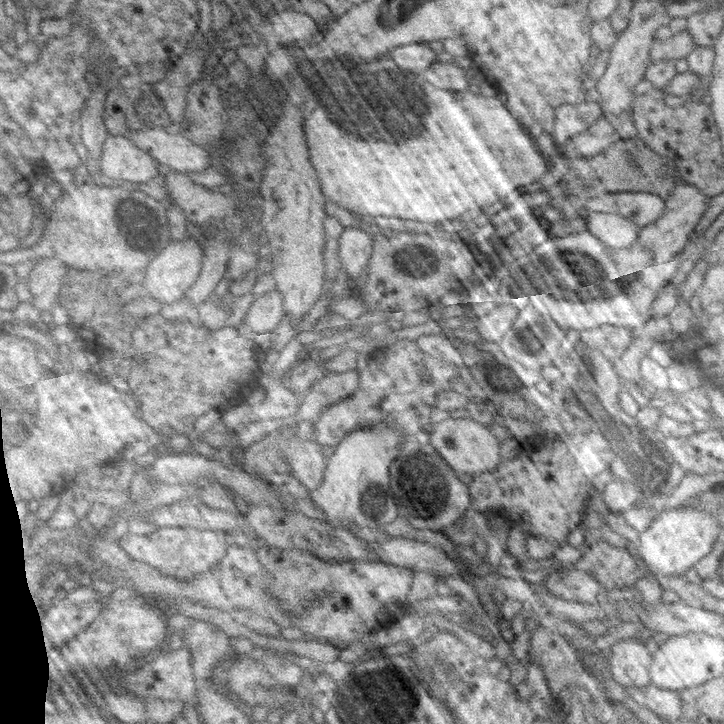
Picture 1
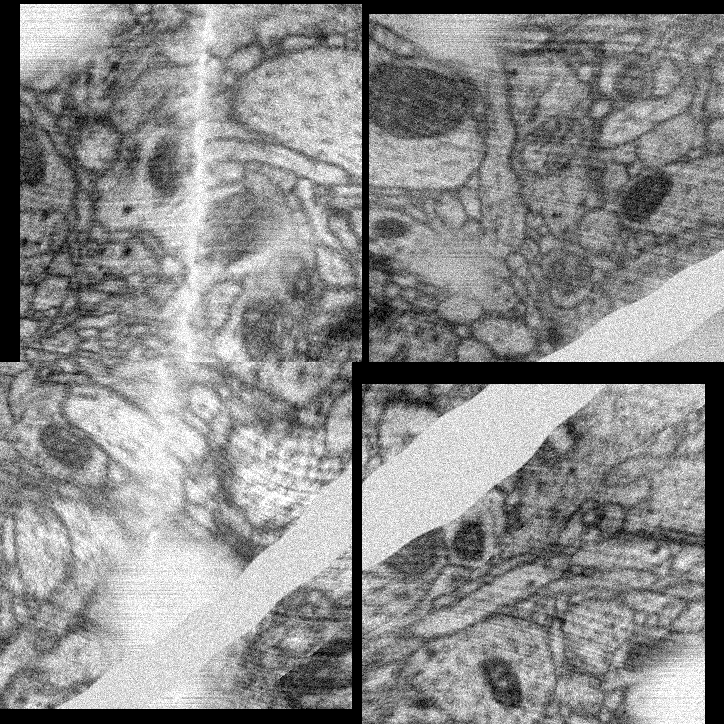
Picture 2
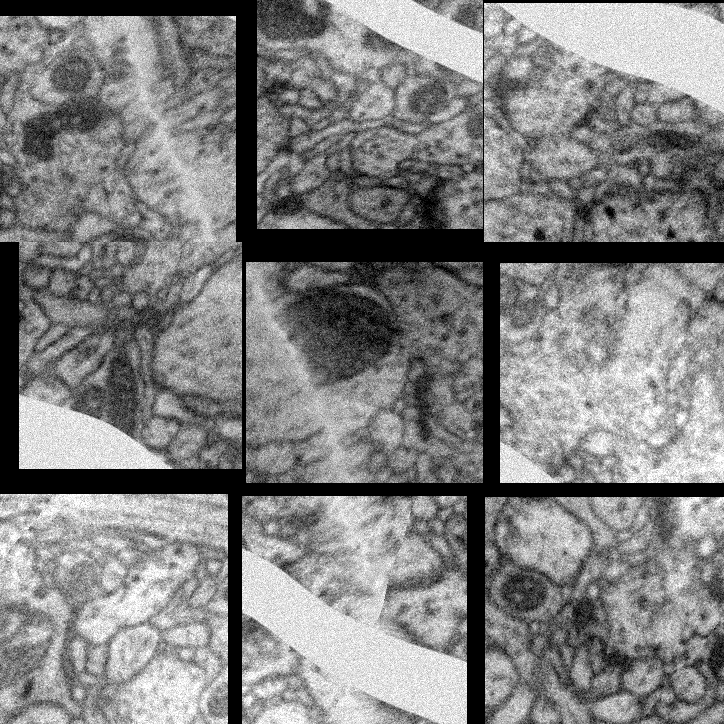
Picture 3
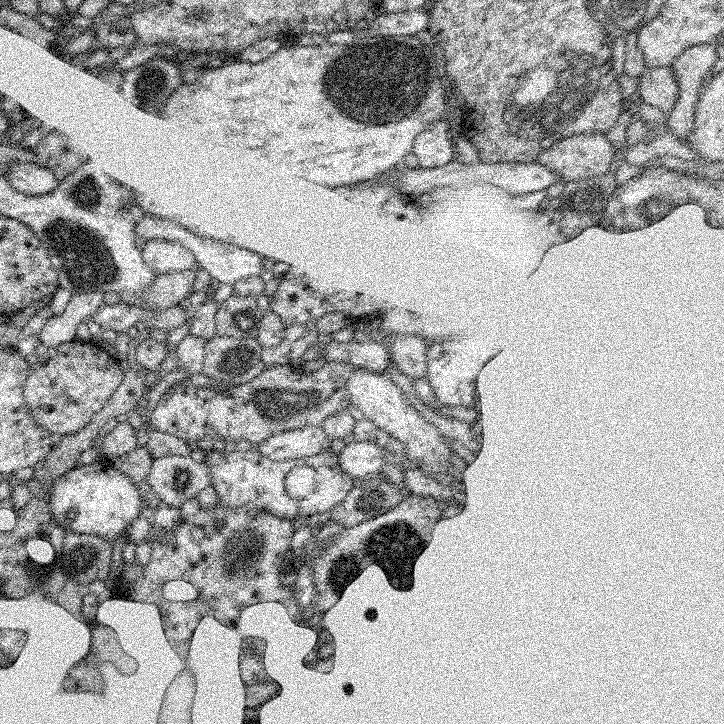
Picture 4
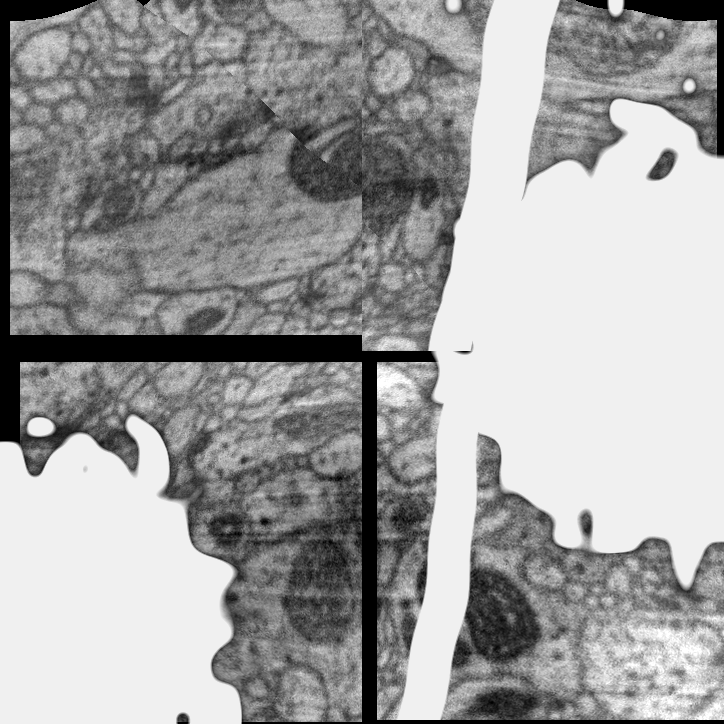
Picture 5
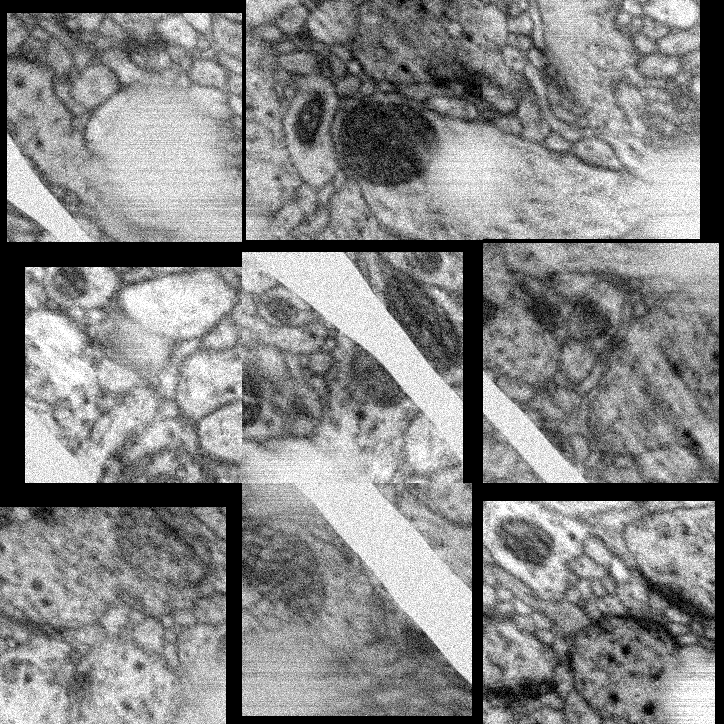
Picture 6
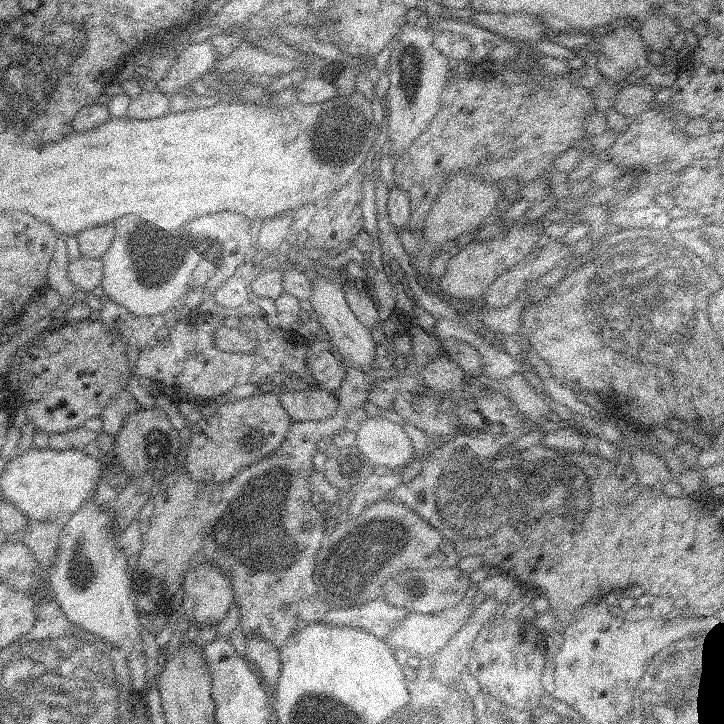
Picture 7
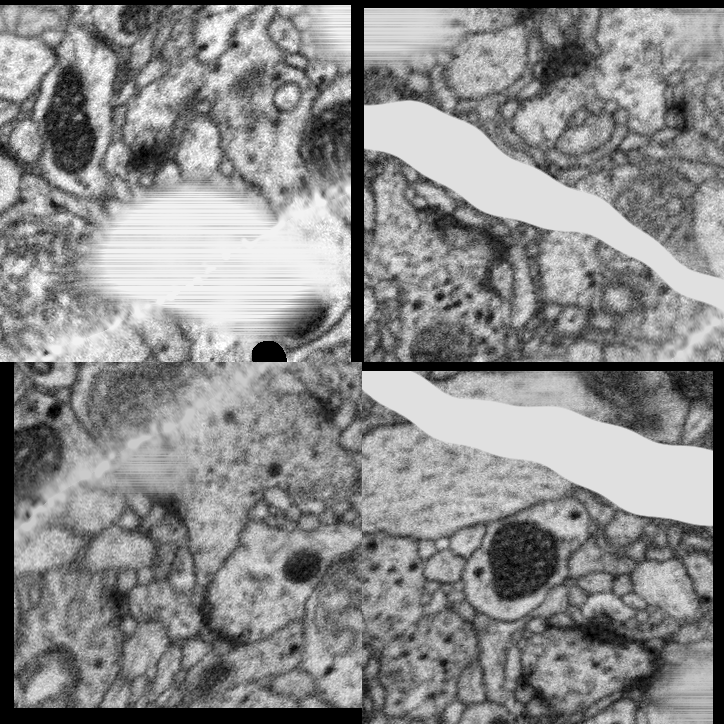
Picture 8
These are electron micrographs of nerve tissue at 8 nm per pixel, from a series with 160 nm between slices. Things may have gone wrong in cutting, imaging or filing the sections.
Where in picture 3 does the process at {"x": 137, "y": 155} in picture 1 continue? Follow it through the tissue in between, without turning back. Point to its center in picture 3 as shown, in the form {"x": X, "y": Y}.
{"x": 125, "y": 651}

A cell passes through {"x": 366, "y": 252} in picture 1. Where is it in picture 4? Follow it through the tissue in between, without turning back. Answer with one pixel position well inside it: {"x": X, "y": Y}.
{"x": 430, "y": 148}

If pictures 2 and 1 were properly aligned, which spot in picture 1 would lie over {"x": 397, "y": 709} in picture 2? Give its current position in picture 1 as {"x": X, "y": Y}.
{"x": 403, "y": 626}

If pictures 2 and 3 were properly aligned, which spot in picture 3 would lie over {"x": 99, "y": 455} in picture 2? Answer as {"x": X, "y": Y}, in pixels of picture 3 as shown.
{"x": 555, "y": 595}

